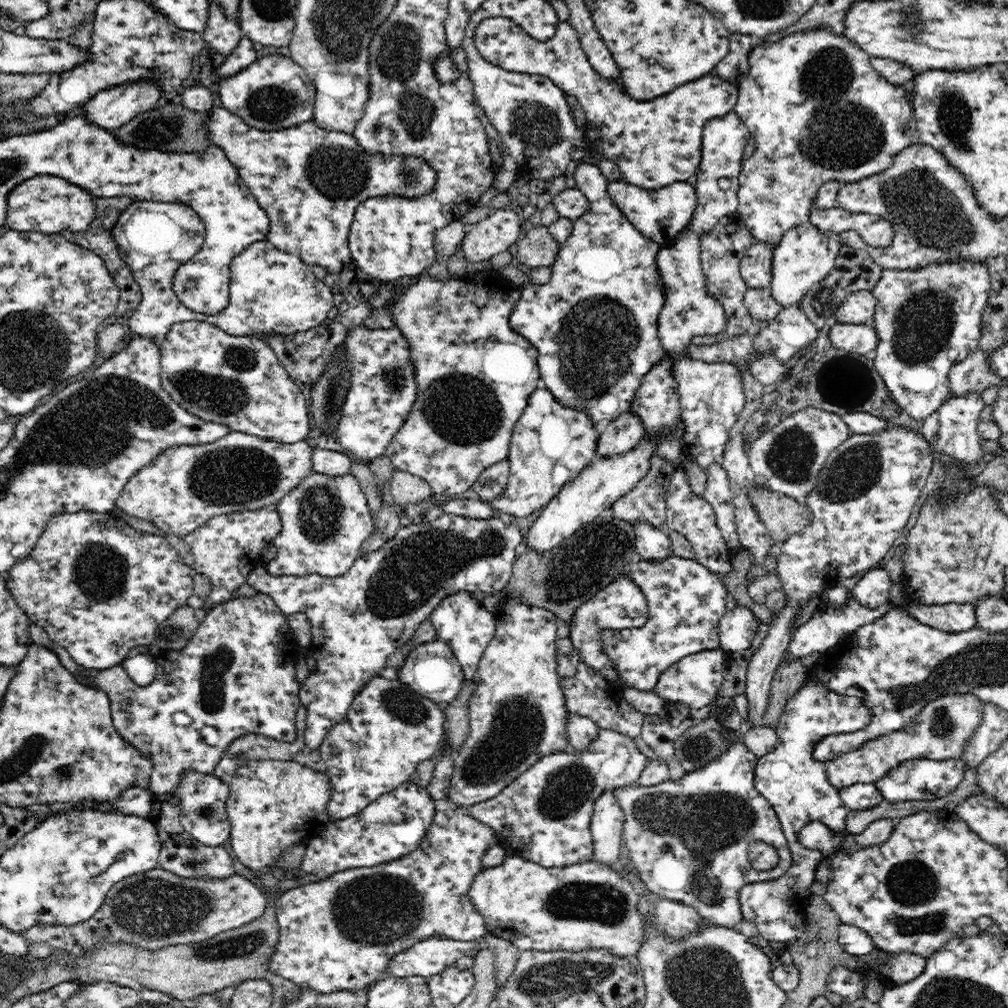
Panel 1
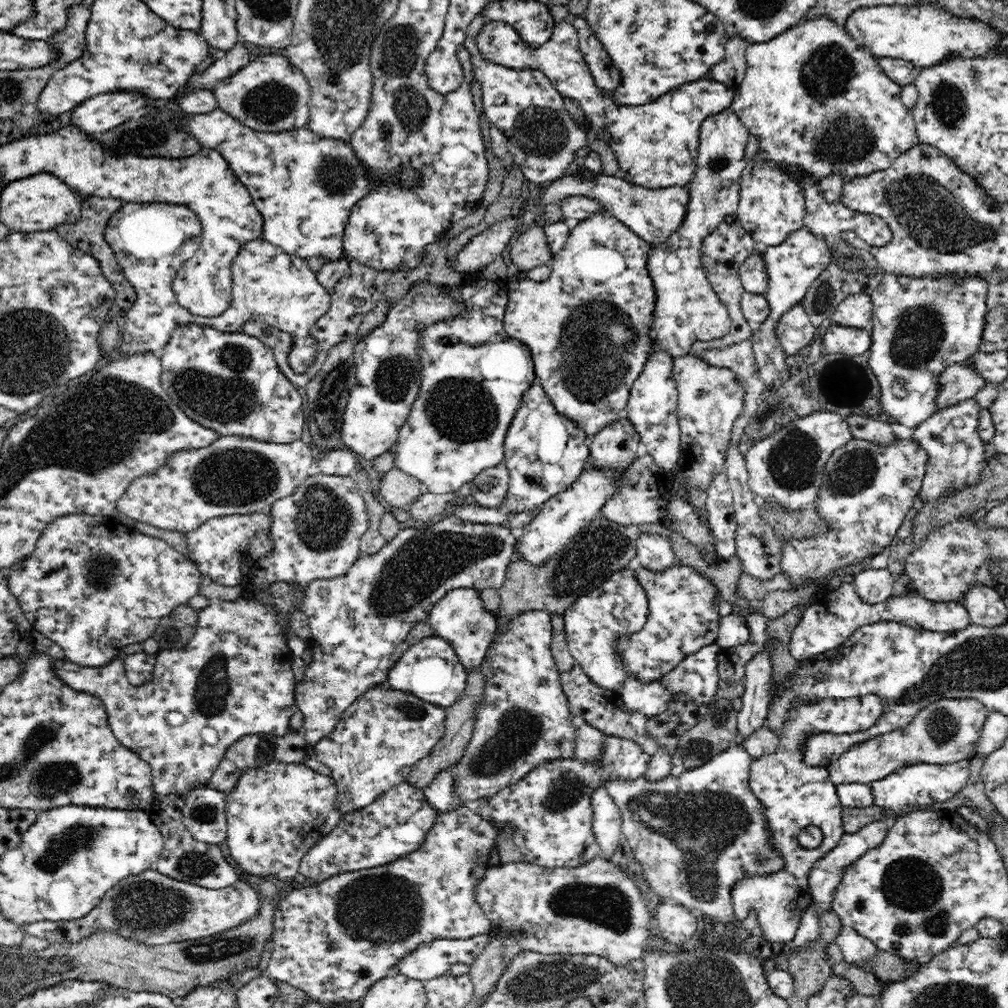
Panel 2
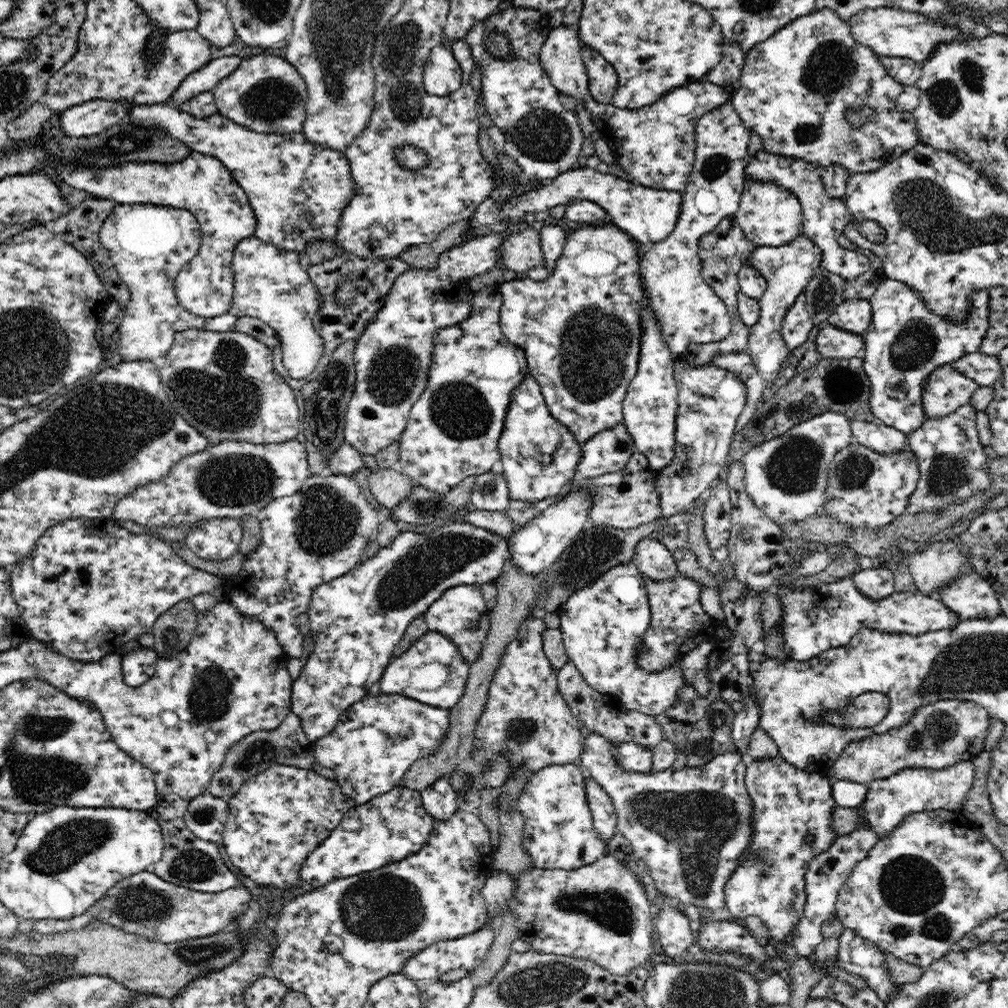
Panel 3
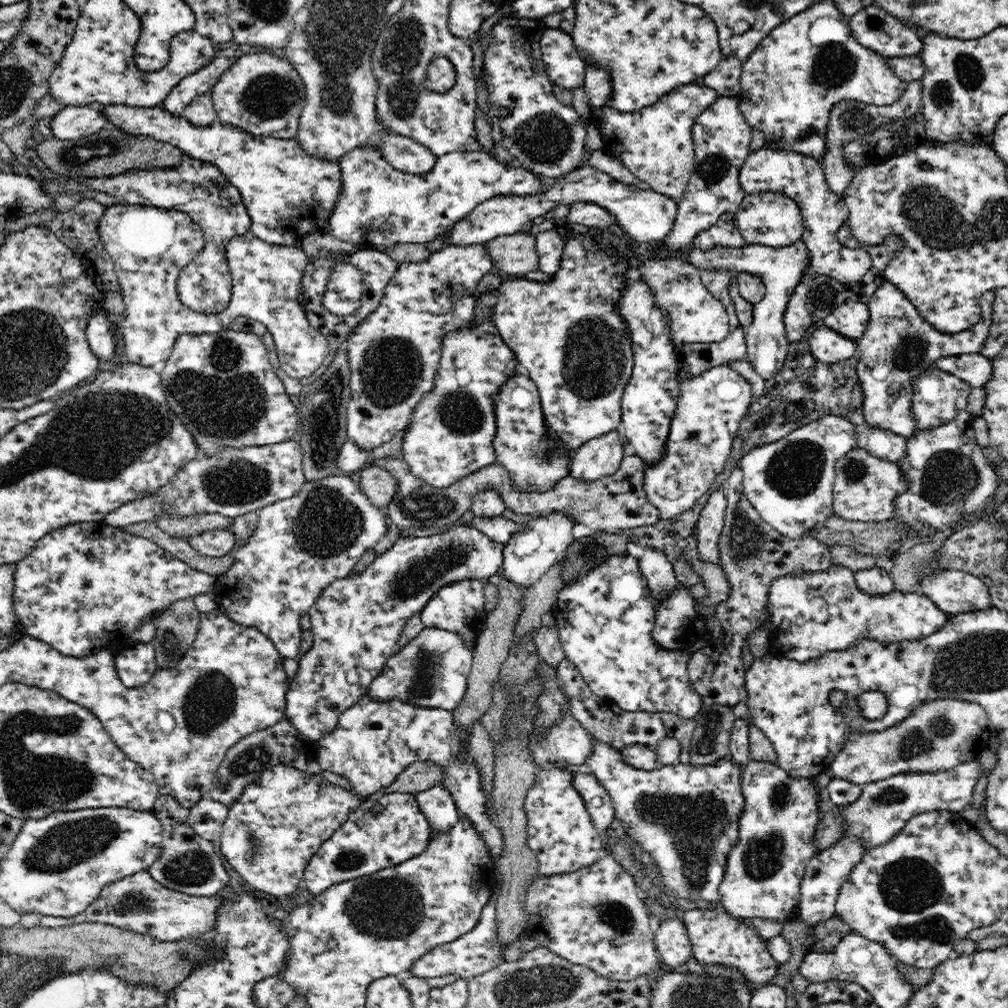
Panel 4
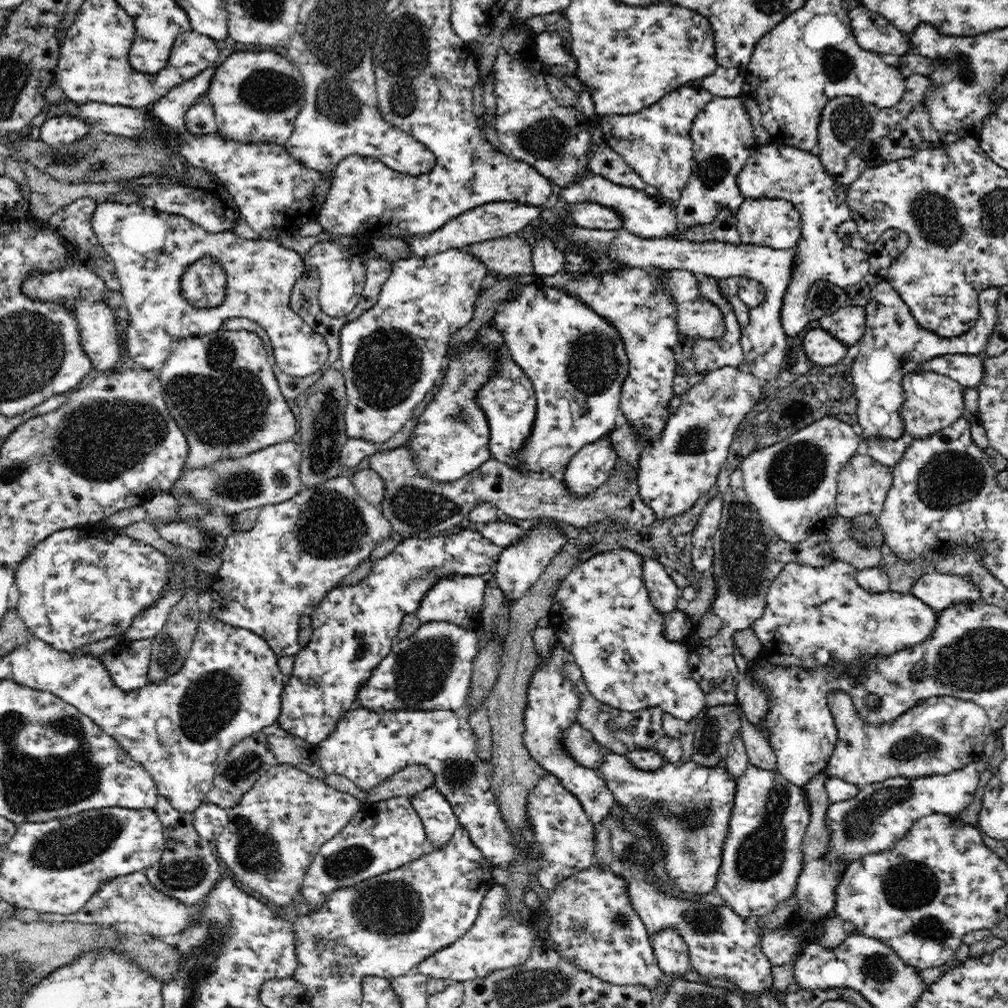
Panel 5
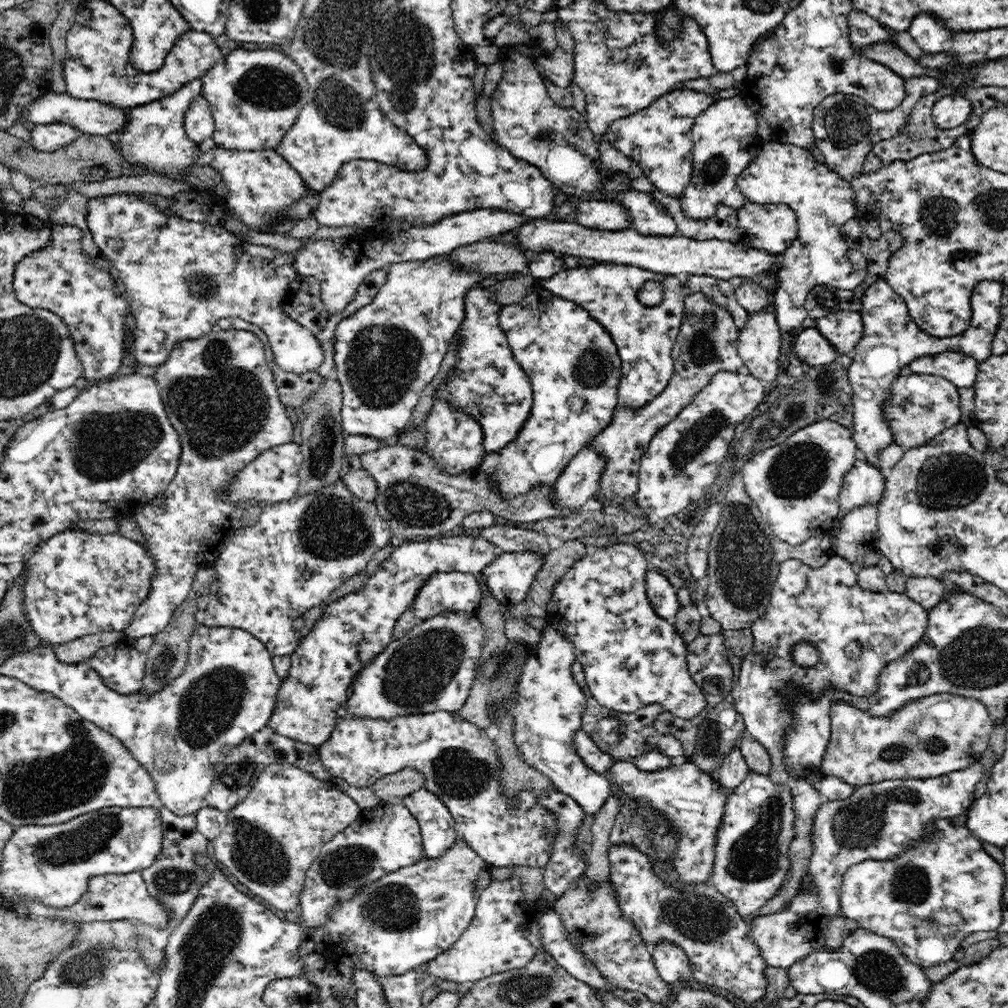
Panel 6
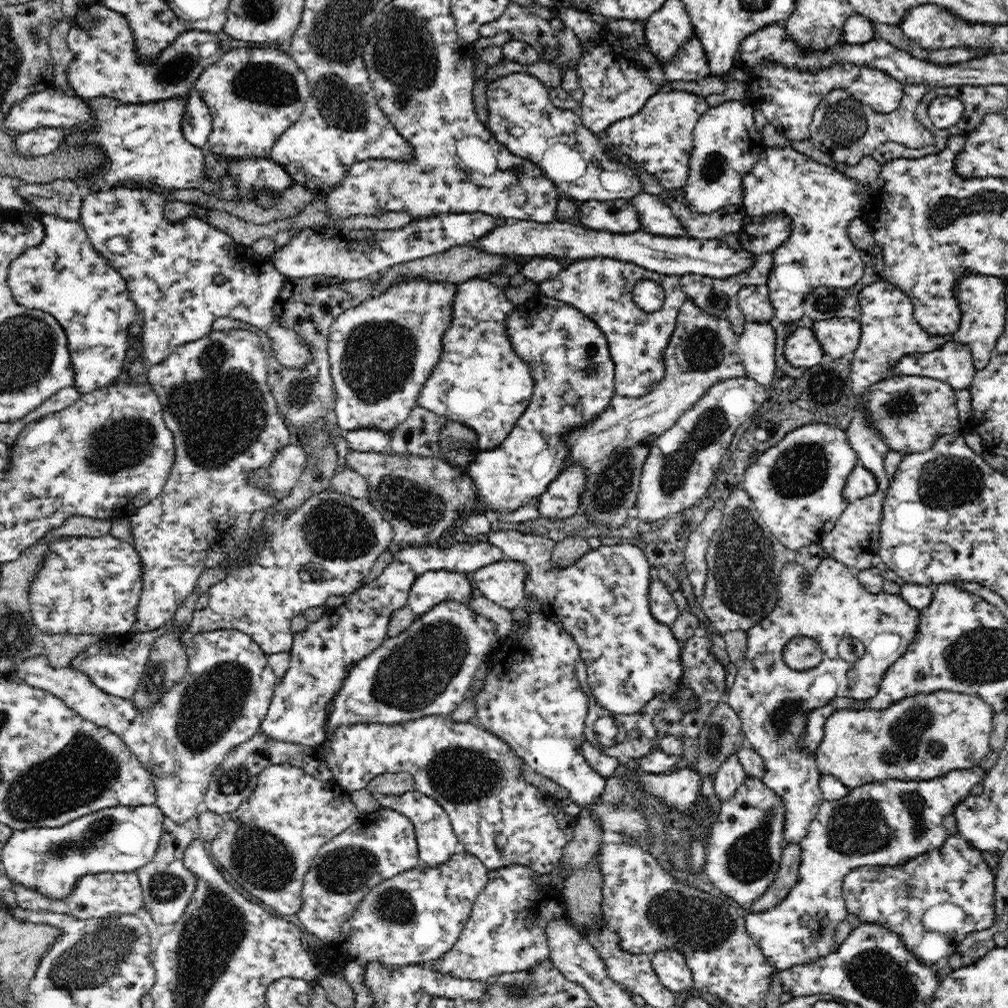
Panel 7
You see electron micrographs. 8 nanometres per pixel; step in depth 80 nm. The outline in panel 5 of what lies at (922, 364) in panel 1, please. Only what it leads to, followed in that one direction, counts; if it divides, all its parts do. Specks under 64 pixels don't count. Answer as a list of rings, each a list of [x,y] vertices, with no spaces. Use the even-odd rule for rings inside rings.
[[[886,280],[877,283],[871,290],[871,299],[865,305],[865,333],[857,342],[860,345],[859,354],[851,364],[851,375],[854,385],[854,395],[858,403],[858,424],[862,427],[862,440],[864,439],[900,439],[904,437],[904,418],[900,415],[904,402],[903,378],[908,373],[916,373],[920,370],[919,366],[923,362],[931,361],[932,358],[939,357],[943,354],[974,354],[984,356],[986,346],[994,326],[996,326],[996,314],[999,298],[999,287],[988,287],[980,294],[980,323],[971,328],[970,331],[944,338],[938,334],[928,331],[920,326],[912,316],[911,310],[903,298],[895,291],[895,288]]]

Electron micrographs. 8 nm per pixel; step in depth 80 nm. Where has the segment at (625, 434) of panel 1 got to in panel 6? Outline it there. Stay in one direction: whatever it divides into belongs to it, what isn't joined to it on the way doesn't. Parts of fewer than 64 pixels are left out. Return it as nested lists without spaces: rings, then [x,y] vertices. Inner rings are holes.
[[[588,446],[580,450],[554,484],[556,503],[566,511],[576,511],[586,504],[600,488],[600,476],[604,467],[605,461],[596,451]]]

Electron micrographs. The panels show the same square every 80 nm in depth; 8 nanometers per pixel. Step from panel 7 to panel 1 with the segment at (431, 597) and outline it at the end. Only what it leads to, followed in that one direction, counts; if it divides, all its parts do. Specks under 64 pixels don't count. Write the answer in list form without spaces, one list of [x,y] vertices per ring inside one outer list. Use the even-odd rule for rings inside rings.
[[[460,591],[444,598],[428,619],[436,629],[438,640],[444,641],[451,648],[456,661],[462,666],[464,680],[476,678],[483,652],[495,635],[496,619],[493,613],[486,610],[473,593]]]

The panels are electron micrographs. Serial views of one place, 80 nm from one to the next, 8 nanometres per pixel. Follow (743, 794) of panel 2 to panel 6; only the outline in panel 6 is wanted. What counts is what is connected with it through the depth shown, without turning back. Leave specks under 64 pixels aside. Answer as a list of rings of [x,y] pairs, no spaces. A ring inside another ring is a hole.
[[[613,759],[609,766],[612,778],[622,788],[628,798],[638,800],[638,804],[650,804],[676,826],[680,828],[682,838],[678,840],[678,852],[674,866],[680,878],[688,884],[702,884],[710,880],[715,864],[716,833],[726,810],[727,798],[730,791],[720,783],[712,782],[708,772],[701,770],[691,760],[682,765],[672,765],[664,770],[643,771],[634,762]]]

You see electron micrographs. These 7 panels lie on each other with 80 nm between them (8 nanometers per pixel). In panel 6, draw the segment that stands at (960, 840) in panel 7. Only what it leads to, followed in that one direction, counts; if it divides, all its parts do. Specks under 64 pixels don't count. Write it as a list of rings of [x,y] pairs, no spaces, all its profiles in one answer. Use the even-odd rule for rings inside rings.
[[[932,818],[923,827],[921,837],[900,855],[892,859],[864,860],[850,866],[844,873],[840,888],[844,918],[856,921],[860,928],[870,930],[876,936],[890,938],[904,957],[925,970],[952,960],[968,934],[996,930],[1002,924],[1006,871],[1002,863],[984,850],[983,843],[970,827],[954,825],[948,818]],[[940,908],[954,908],[962,922],[952,926],[934,922],[930,916]]]

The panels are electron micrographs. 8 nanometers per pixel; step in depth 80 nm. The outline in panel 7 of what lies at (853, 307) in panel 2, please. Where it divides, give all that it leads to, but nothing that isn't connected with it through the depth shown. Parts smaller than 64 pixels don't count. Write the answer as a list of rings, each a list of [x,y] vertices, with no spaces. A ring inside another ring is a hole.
[[[830,318],[828,320],[814,321],[813,326],[810,328],[823,346],[825,356],[834,360],[852,354],[856,350],[861,337],[861,323],[852,318]]]

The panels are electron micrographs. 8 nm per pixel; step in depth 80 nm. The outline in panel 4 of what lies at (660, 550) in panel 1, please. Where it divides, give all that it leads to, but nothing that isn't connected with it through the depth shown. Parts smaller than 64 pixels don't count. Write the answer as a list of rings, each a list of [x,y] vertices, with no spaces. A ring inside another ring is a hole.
[[[653,548],[644,549],[644,556],[639,560],[640,570],[647,580],[653,598],[661,597],[678,584],[673,562],[670,563],[662,552],[658,552]]]

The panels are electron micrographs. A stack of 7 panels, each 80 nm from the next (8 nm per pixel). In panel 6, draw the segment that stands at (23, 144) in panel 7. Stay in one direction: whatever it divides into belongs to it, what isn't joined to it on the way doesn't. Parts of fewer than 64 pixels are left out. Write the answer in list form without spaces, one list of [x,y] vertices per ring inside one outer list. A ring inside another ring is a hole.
[[[38,124],[32,128],[30,138],[36,149],[55,151],[78,136],[77,130],[69,124]]]

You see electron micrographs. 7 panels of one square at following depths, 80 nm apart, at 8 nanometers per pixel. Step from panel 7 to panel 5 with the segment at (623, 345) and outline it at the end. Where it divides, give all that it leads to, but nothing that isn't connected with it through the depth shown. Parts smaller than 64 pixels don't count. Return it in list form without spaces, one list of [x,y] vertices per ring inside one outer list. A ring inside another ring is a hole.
[[[638,268],[604,270],[592,275],[572,277],[558,273],[541,277],[540,283],[559,287],[575,295],[596,314],[606,318],[620,333],[628,357],[628,376],[623,382],[620,397],[622,420],[641,438],[642,446],[652,446],[666,428],[672,416],[670,404],[675,398],[673,380],[676,372],[674,348],[682,338],[676,326],[676,301],[668,294],[668,287],[654,273]]]

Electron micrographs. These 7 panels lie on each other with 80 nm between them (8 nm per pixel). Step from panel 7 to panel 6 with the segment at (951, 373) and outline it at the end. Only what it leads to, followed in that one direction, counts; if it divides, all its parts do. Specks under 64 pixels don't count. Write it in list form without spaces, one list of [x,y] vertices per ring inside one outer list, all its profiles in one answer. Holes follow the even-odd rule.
[[[948,350],[932,356],[920,357],[905,369],[911,374],[939,375],[960,388],[970,388],[976,382],[979,364],[972,354]]]

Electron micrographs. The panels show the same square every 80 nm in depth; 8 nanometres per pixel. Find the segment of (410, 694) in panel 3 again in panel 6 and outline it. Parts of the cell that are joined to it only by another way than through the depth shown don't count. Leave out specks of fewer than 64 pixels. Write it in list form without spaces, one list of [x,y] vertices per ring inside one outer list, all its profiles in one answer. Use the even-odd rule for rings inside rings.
[[[462,611],[442,613],[420,620],[402,638],[393,639],[387,648],[372,662],[364,666],[360,676],[354,680],[350,700],[340,715],[356,714],[372,718],[396,718],[397,715],[430,714],[432,711],[457,712],[471,693],[476,680],[476,668],[484,646],[484,626],[478,617],[468,617]]]

